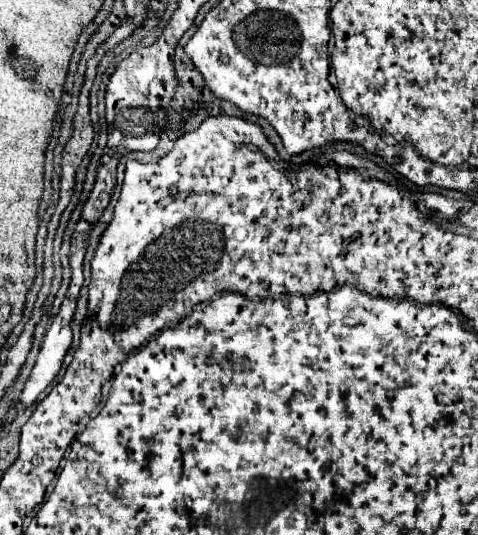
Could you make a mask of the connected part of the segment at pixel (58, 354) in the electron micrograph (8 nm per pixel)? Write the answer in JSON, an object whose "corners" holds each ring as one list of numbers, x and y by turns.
{"corners":[[73,245,73,251,75,251,75,253,71,253,71,257,69,257,69,259,71,259,71,273,73,273,73,275,71,275,71,285,69,285,67,297,63,299,61,311,57,313,57,317,53,319,53,323,51,323,51,327,49,327,49,331,47,331,47,335,45,335,45,341,43,341,41,351,39,351,39,359,37,359,33,371,31,371,29,381,25,383,23,393,21,393,19,409,25,409,25,407,29,407,31,403,35,403,35,399,39,397,39,393,41,393,41,391,55,379,55,375,59,373,61,363,63,363,63,359,65,359,65,355,67,355,67,351,69,351,69,347,71,347,71,341,73,341,71,321,73,321,73,315,75,315,79,291,81,291,81,287,83,287,83,259,85,259,85,253,79,253,79,251,83,251,83,245,77,245,77,249,75,249,75,245]]}

